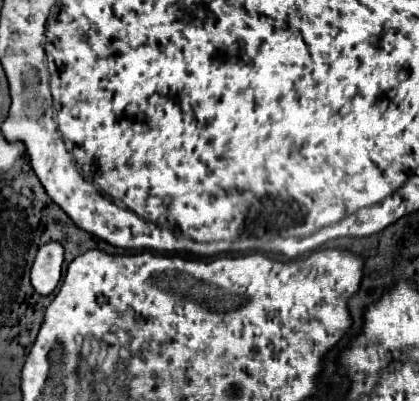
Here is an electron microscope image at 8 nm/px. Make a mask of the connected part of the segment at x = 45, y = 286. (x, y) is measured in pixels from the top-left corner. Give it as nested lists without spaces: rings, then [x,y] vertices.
[[[47,242],[39,248],[33,268],[31,268],[31,284],[39,296],[49,296],[59,280],[63,266],[63,246],[59,242]]]

